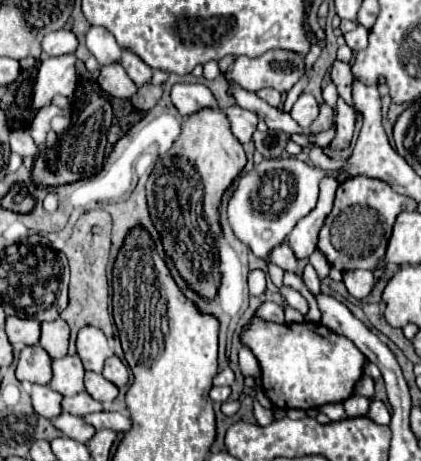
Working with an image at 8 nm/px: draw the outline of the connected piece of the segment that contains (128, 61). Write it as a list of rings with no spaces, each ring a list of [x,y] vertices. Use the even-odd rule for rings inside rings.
[[[123,49],[123,61],[121,61],[121,65],[123,65],[123,69],[127,71],[127,75],[131,77],[131,81],[137,87],[141,87],[141,85],[145,85],[145,83],[151,81],[153,69],[147,63],[143,63],[135,53]]]

